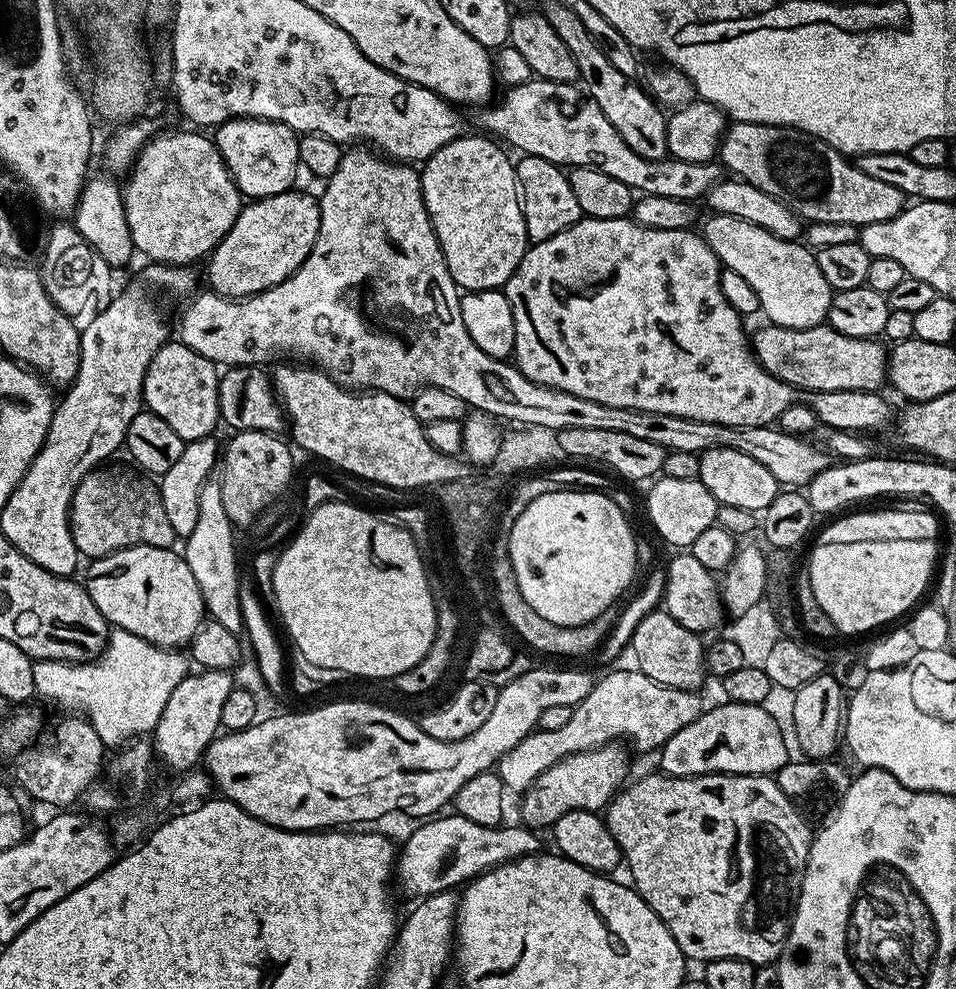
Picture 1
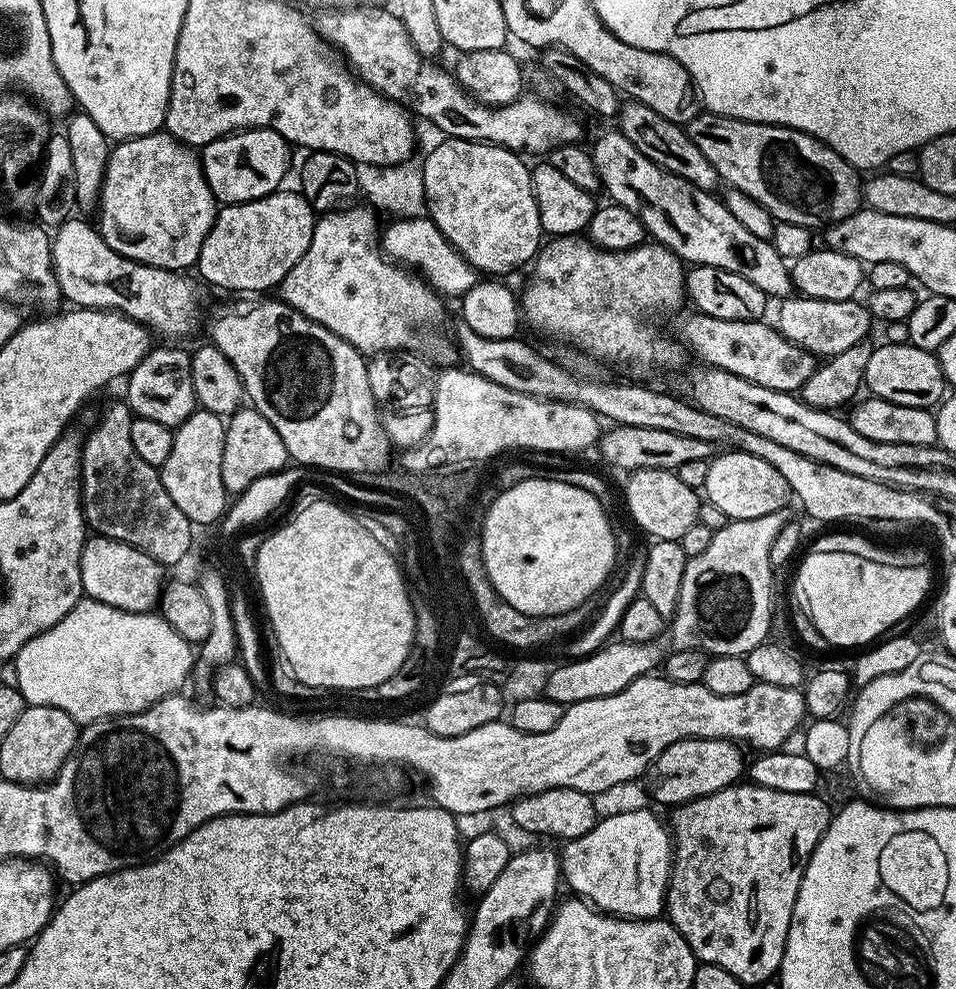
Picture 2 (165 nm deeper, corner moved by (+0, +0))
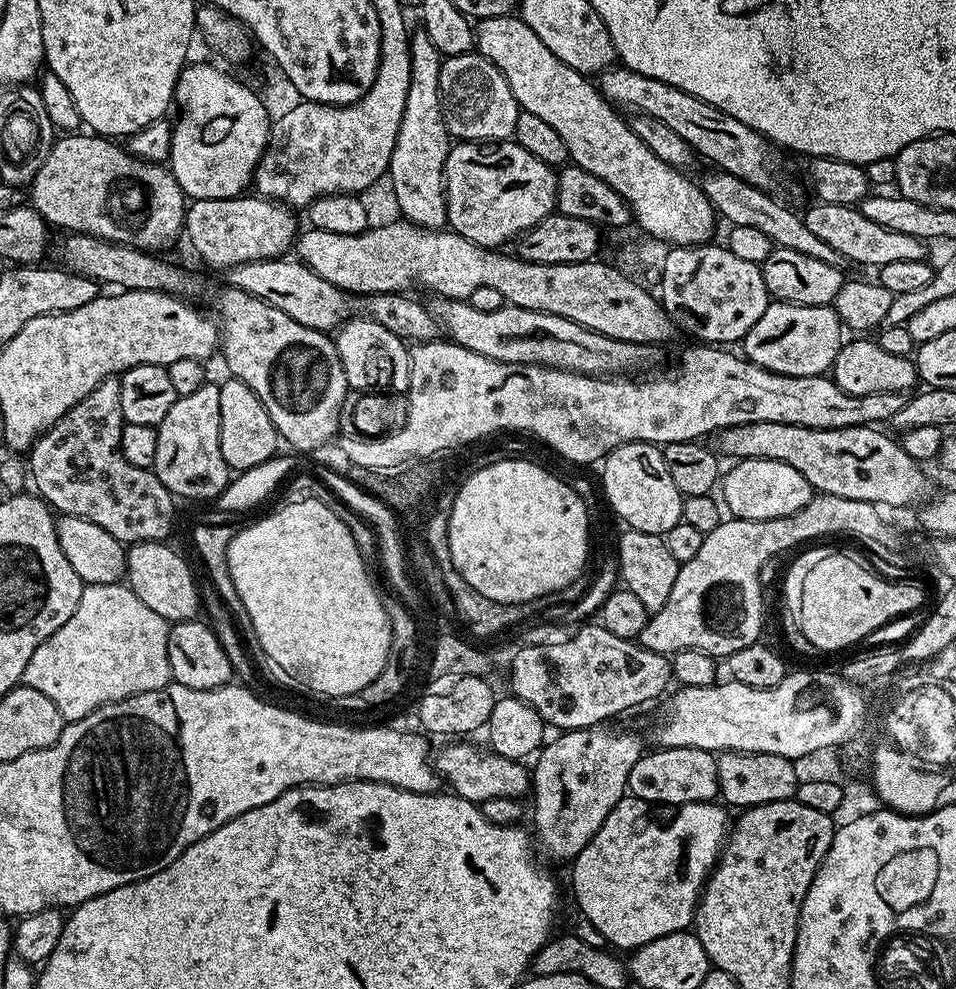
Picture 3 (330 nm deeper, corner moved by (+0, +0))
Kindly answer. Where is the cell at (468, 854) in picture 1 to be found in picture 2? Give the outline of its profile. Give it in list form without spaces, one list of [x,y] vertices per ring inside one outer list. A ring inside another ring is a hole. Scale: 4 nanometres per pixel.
[[[628,808],[597,819],[586,834],[563,841],[558,855],[563,883],[600,912],[629,920],[654,920],[665,911],[674,840],[650,809]]]

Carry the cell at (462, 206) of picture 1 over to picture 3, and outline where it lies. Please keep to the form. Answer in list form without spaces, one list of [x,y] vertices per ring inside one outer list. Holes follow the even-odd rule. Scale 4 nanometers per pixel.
[[[515,142],[453,143],[449,147],[444,167],[447,227],[483,248],[503,249],[507,240],[515,241],[523,232],[529,232],[535,224],[542,222],[542,218],[553,215],[556,207],[556,177],[553,165],[534,158],[530,150],[522,150],[522,146]]]

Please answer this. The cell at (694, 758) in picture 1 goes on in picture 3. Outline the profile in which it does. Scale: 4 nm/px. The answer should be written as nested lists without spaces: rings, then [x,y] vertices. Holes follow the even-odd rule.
[[[662,748],[645,751],[630,770],[628,792],[653,806],[679,806],[690,802],[712,802],[719,797],[717,757],[697,748]]]

